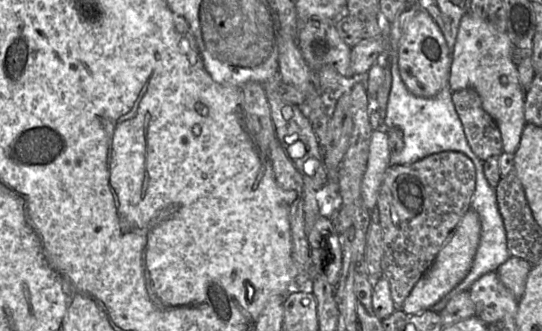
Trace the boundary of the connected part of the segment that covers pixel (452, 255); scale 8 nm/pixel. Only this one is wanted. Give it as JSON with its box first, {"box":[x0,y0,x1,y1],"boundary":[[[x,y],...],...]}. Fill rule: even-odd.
{"box":[401,208,480,315],"boundary":[[[470,208],[465,213],[448,241],[439,251],[430,268],[414,285],[413,289],[405,299],[401,310],[407,315],[413,315],[425,310],[430,310],[430,308],[443,296],[457,286],[467,276],[472,267],[480,242],[480,236],[480,217],[476,211]]]}

